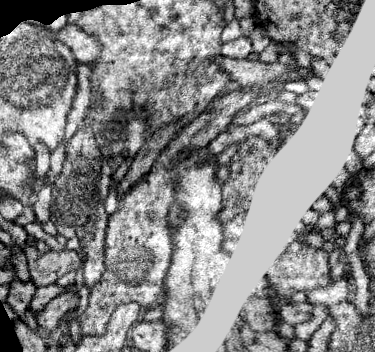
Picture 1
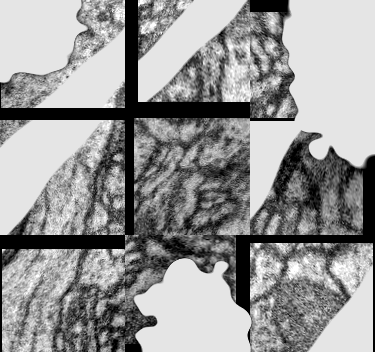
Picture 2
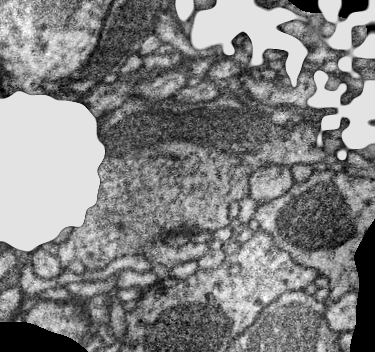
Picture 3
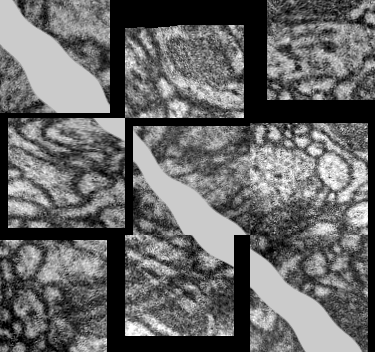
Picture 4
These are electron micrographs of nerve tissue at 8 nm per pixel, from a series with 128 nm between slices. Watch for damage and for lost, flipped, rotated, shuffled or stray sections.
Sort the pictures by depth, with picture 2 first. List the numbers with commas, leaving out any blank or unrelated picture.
2, 1, 4, 3

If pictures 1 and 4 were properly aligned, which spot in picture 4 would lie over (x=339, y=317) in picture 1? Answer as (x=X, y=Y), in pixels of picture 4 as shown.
(x=216, y=89)

